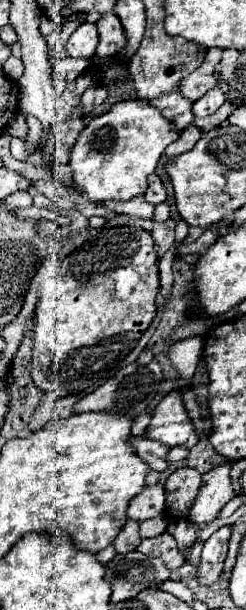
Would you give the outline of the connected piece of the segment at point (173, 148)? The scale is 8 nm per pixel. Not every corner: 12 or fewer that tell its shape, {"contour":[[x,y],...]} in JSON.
{"contour":[[191,124],[163,156],[175,158],[197,144],[201,130]]}

